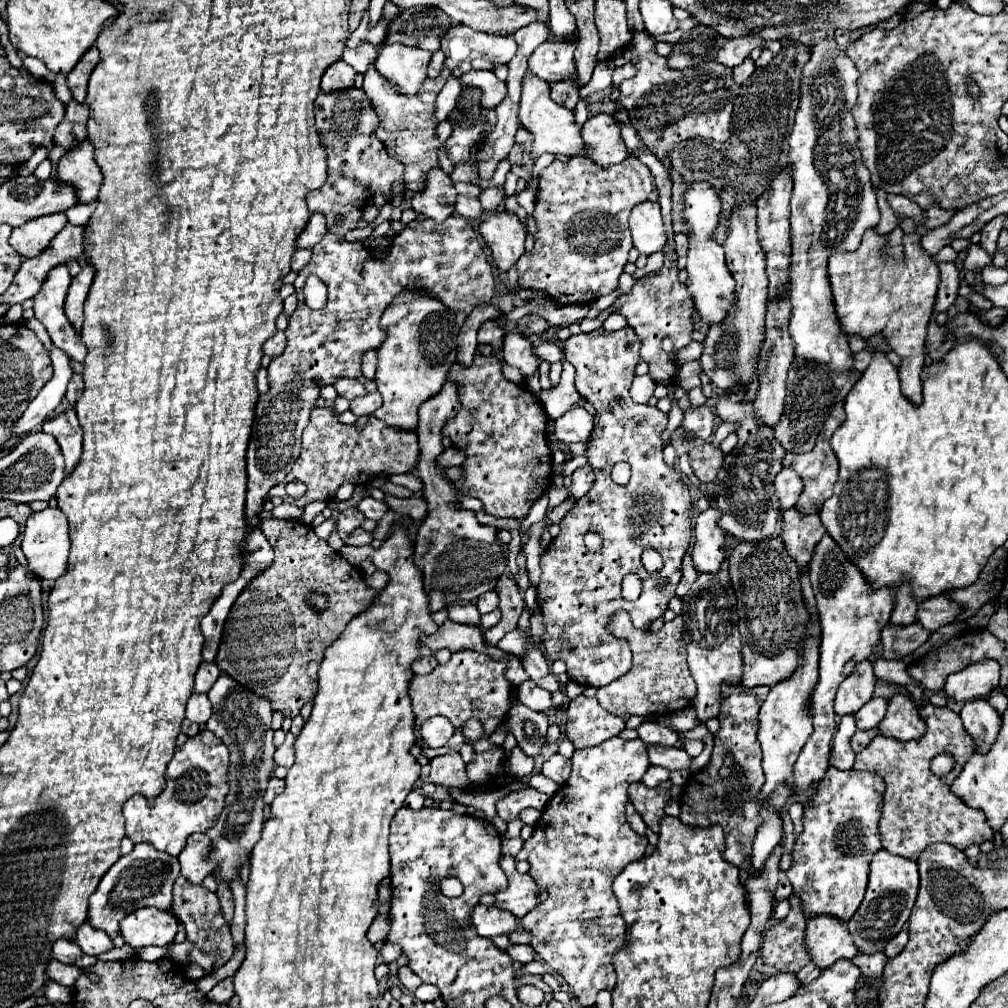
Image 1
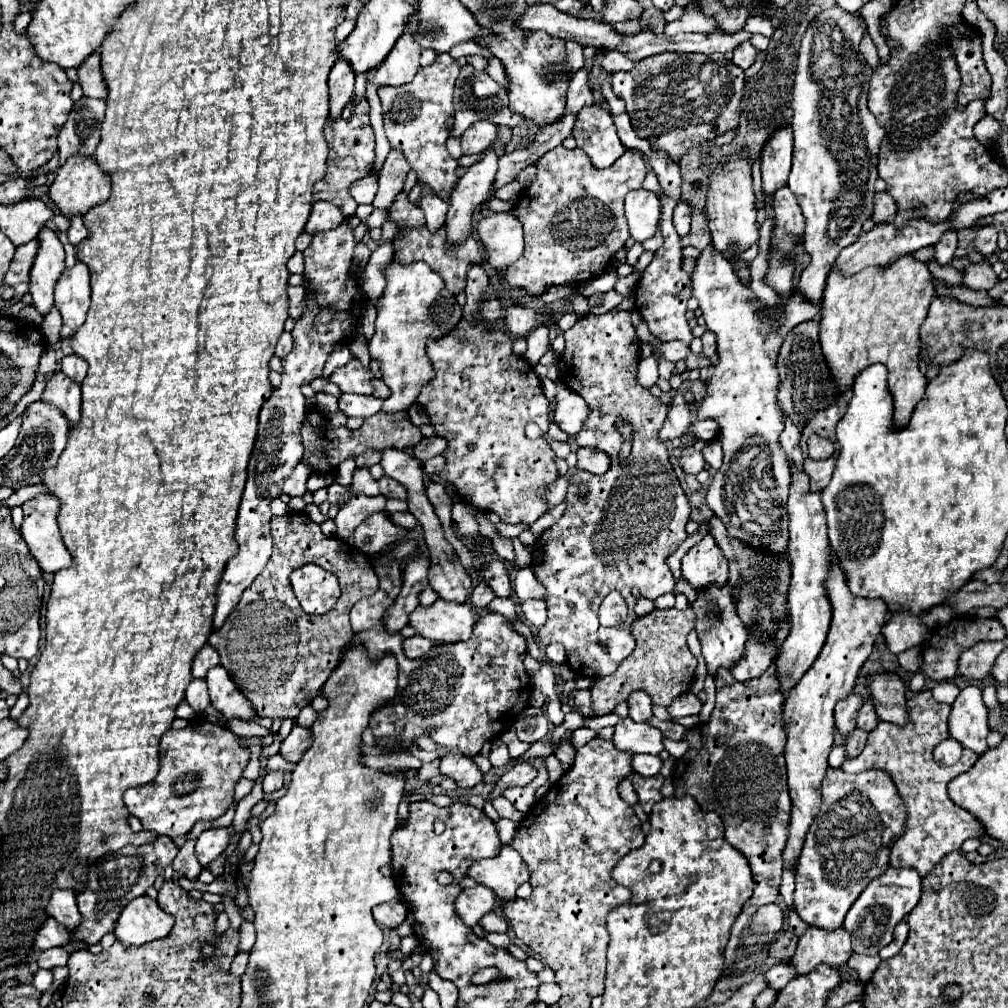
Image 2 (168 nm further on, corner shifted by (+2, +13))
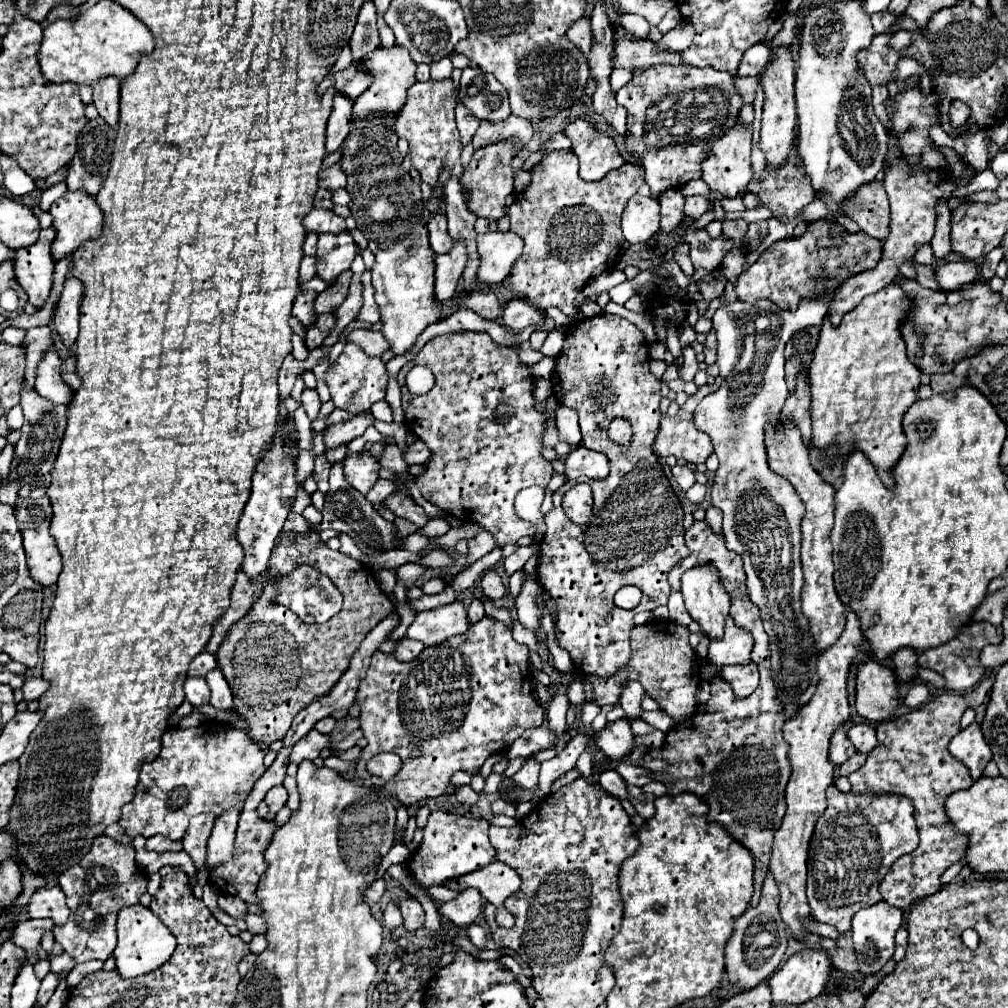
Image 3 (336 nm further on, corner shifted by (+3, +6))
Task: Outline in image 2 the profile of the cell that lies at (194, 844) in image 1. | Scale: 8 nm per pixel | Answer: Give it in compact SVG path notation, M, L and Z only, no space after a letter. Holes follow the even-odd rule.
M210 828L210 830L202 832L196 842L196 856L198 856L200 864L206 866L212 860L216 860L226 850L228 842L230 842L230 836L228 836L226 828Z

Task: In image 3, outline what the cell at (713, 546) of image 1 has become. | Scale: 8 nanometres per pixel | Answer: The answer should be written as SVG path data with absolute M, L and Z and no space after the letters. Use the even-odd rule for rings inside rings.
M705 563L685 571L681 577L681 593L689 615L701 625L701 629L709 637L721 637L731 599L721 583L721 575L717 575L717 567Z

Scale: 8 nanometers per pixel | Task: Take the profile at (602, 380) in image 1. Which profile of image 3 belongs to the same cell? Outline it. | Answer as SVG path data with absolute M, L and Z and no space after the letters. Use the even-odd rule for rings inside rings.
M603 313L591 319L583 319L567 329L565 347L557 357L557 365L551 375L553 393L559 399L559 403L579 413L579 425L583 435L581 445L599 451L607 455L609 461L613 461L613 475L609 475L609 479L598 481L581 476L576 480L568 480L553 493L555 509L545 515L547 531L541 541L541 553L537 565L537 581L553 597L557 607L555 629L557 629L559 647L563 647L571 655L571 661L577 671L587 675L597 675L597 677L609 677L617 673L617 669L625 667L625 663L629 663L631 659L629 633L633 629L635 613L653 611L659 605L667 605L669 591L671 591L667 583L667 573L675 563L679 563L683 557L689 555L689 549L683 541L685 529L683 529L681 503L673 493L673 487L669 485L657 455L653 453L653 443L659 433L659 421L661 421L661 411L659 411L661 381L649 373L647 351L649 351L647 341L633 323L629 323L619 315ZM615 417L625 417L633 421L633 443L629 451L621 451L621 447L617 447L607 437L607 425ZM579 483L588 483L593 489L593 499L595 499L591 523L587 527L579 527L579 524L573 523L562 507L565 491ZM625 585L635 585L643 591L641 603L631 611L619 609L613 603L613 595Z

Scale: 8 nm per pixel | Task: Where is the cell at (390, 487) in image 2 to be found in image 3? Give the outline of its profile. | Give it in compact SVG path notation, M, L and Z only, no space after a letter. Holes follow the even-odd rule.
M377 479L377 483L373 485L373 489L367 493L367 499L371 503L383 503L395 491L397 491L397 487L395 487L393 481L389 481L389 479Z

